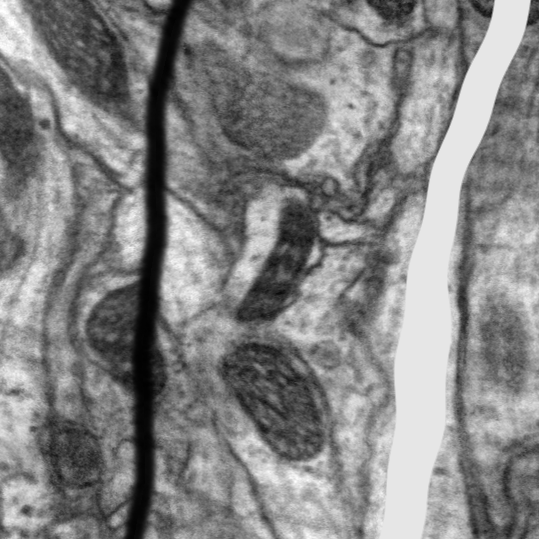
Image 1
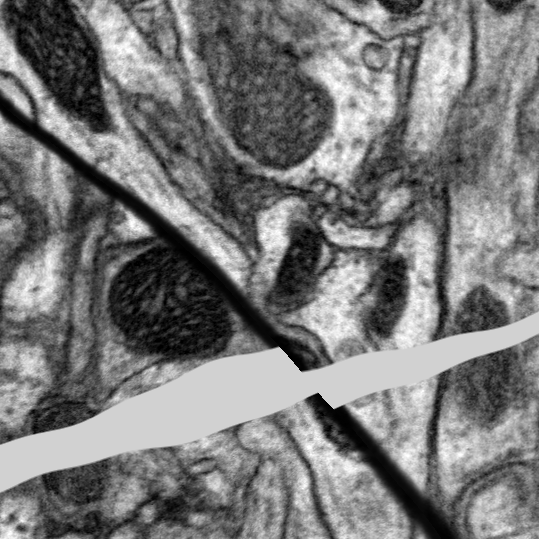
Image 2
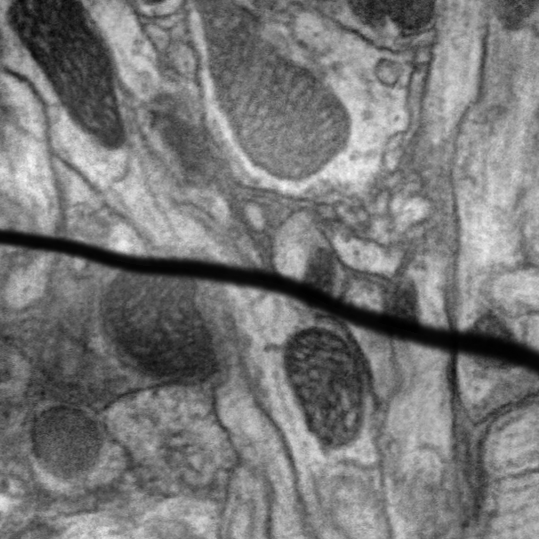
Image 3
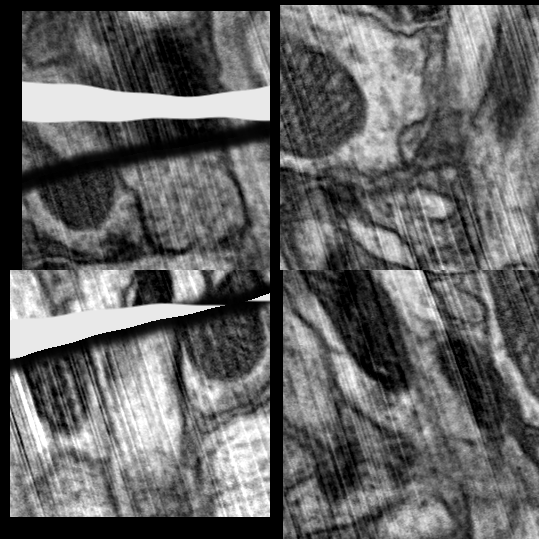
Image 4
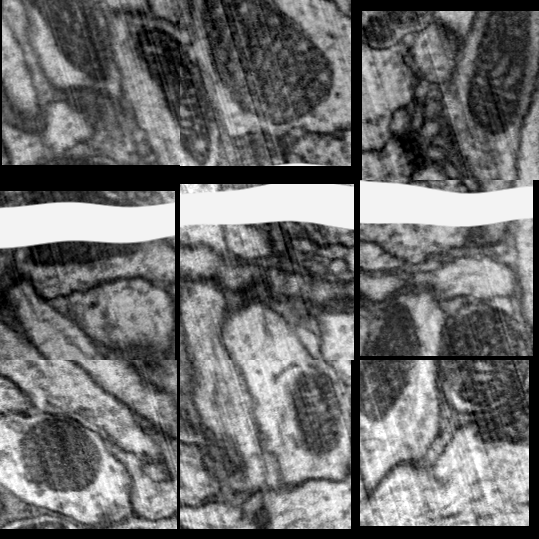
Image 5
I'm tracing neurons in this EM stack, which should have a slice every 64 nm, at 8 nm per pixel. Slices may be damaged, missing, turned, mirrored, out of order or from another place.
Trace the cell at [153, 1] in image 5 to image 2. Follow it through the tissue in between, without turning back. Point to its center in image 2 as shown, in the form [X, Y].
[166, 40]

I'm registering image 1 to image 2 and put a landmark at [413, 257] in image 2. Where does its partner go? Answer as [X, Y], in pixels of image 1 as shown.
[399, 251]

